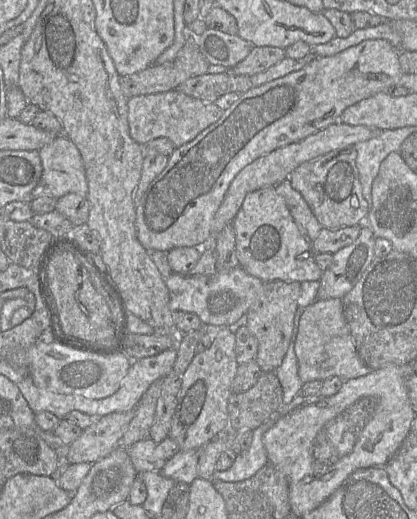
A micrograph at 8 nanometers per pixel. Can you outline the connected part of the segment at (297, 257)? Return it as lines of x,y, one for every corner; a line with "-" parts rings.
265,187
246,195
232,222
239,266
264,283
272,281
320,281
324,271
315,261
312,241
301,232
284,198
275,187

